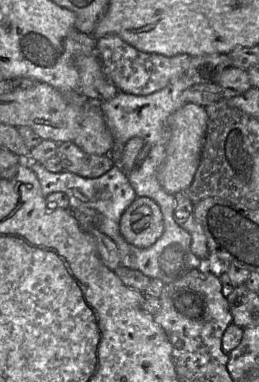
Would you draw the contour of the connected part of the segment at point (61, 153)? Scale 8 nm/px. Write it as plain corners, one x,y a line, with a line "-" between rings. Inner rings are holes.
69,141
59,144
56,156
59,157
64,171
85,178
100,177
115,164
114,158
110,154
89,154

